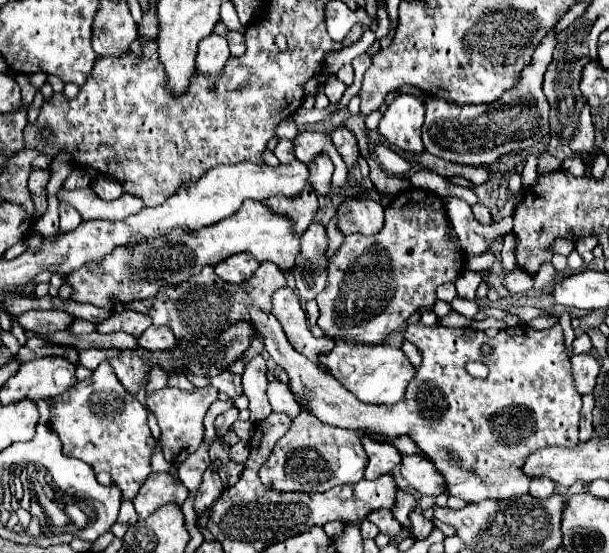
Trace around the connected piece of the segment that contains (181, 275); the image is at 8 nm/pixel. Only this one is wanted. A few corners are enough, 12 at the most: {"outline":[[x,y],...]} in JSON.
{"outline":[[244,201],[196,237],[128,245],[68,277],[72,299],[114,309],[242,251],[292,269],[286,215]]}

